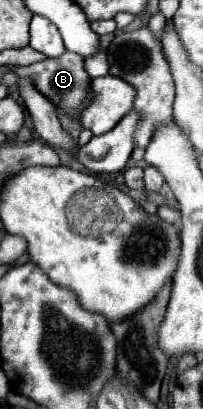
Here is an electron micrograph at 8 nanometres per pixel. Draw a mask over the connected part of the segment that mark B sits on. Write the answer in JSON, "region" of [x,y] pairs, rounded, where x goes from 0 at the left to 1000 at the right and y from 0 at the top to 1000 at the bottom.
{"region":[[[305,130],[296,139],[236,139],[217,149],[187,149],[187,154],[158,154],[158,159],[128,159],[128,164],[89,164],[79,178],[99,188],[128,188],[158,198],[158,208],[227,237],[246,242],[286,276],[355,276],[374,267],[404,262],[404,252],[424,247],[433,237],[433,222],[443,222],[443,188],[414,169],[414,139],[394,139],[384,130]]]}

